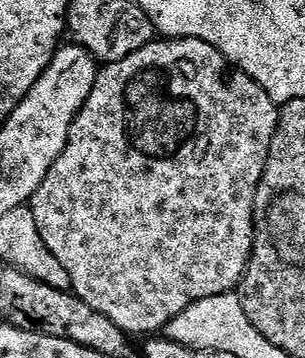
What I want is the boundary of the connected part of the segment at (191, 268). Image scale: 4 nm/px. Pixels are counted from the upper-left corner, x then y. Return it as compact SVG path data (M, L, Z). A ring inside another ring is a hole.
M194 37L154 39L123 59L108 62L98 72L95 87L73 121L59 159L55 159L51 171L47 171L43 183L39 183L31 202L39 235L43 235L47 251L51 251L51 255L63 263L67 275L71 275L72 292L83 299L87 307L95 307L99 315L107 315L107 319L127 335L156 334L153 333L156 329L157 332L164 330L175 315L195 302L234 292L249 268L249 258L253 256L253 208L257 205L257 188L262 188L265 179L278 116L279 107L269 98L267 91L259 87L259 83L252 81L242 69L230 65L218 49L211 47L211 43L203 43Z

